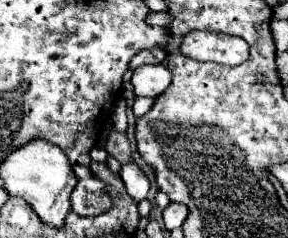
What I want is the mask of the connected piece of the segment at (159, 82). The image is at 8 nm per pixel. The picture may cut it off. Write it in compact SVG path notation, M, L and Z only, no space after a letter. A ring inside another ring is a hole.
M153 64L153 66L139 66L133 72L131 84L135 90L135 96L149 96L157 98L159 94L165 92L169 86L171 72L163 64Z

